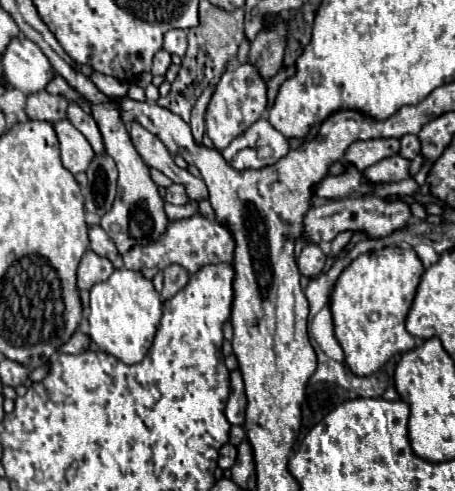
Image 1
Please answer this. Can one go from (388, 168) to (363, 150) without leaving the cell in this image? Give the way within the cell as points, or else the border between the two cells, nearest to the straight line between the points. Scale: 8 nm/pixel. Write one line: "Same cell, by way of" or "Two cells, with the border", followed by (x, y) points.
Two cells, with the border (361, 171), (365, 171), (367, 167), (371, 167), (371, 165), (375, 165), (375, 163), (379, 163), (379, 161), (387, 157), (398, 154)

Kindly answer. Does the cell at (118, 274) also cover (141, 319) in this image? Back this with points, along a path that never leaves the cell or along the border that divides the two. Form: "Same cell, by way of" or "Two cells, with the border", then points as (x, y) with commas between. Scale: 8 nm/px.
Same cell, by way of (126, 297)

